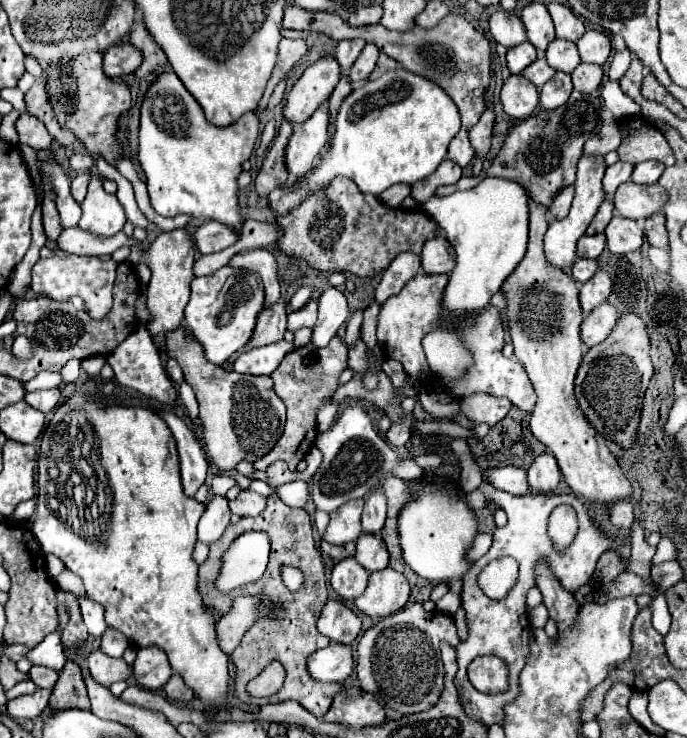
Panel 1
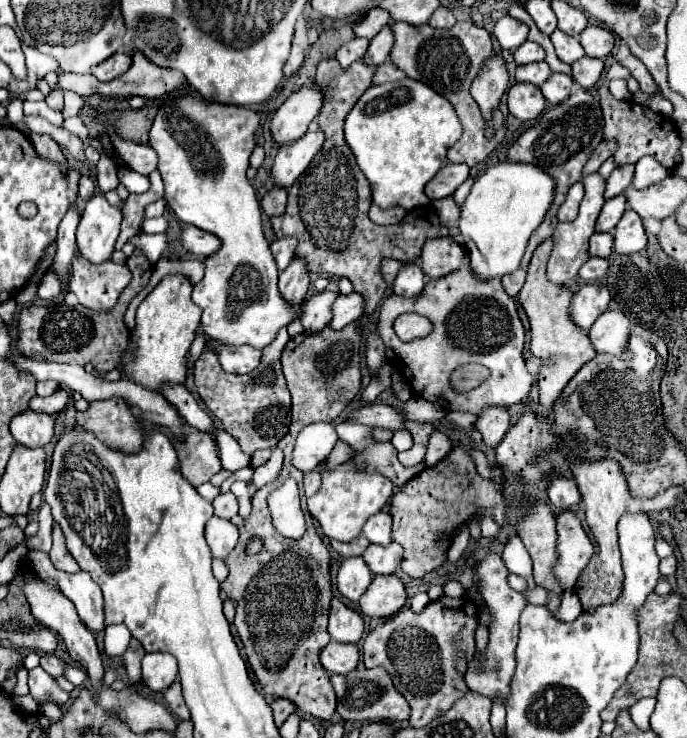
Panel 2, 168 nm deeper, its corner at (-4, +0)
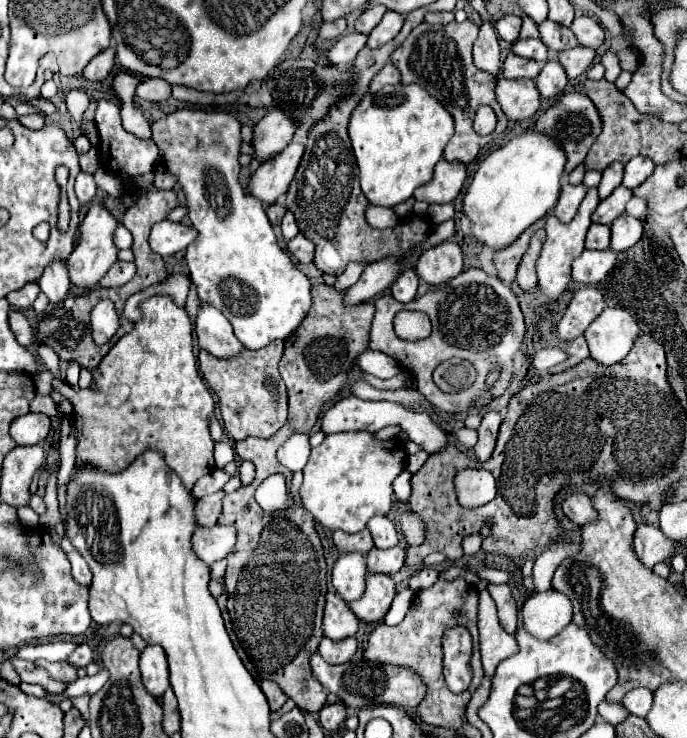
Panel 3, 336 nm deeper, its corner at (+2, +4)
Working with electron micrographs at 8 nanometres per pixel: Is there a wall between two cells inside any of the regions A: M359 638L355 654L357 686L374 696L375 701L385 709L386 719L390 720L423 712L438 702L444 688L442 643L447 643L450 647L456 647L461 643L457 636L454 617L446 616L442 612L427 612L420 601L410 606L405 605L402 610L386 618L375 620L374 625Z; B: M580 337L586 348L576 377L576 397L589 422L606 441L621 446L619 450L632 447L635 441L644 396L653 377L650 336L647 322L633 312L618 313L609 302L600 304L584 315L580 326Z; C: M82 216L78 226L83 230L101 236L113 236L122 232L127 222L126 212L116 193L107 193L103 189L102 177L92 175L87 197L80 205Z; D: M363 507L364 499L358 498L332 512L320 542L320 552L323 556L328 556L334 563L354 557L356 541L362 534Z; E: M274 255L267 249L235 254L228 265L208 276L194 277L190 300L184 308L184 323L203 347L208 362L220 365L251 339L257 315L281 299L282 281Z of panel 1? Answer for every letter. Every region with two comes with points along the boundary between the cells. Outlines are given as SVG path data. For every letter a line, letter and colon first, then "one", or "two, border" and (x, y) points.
A: one
B: two, border (620, 313), (610, 332), (598, 343), (586, 349)
C: one
D: two, border (323, 540), (336, 544), (348, 541), (355, 543)
E: two, border (227, 265), (254, 271), (259, 276), (263, 288), (262, 308)

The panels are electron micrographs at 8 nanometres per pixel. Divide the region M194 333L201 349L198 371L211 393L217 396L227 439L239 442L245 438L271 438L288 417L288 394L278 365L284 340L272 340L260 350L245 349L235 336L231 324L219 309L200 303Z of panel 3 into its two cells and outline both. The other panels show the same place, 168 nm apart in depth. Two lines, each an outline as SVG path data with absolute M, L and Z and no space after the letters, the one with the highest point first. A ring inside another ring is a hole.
M200 303L194 333L201 350L210 352L214 358L227 360L240 357L245 350L240 340L235 336L231 324L219 309L209 304Z
M272 340L260 350L245 349L240 357L227 360L214 358L200 350L198 371L211 393L217 396L227 439L239 442L245 438L271 438L283 427L288 417L288 394L278 365L284 350L284 340Z

